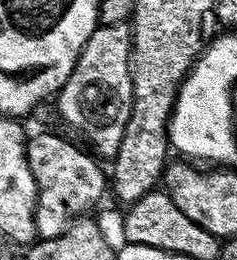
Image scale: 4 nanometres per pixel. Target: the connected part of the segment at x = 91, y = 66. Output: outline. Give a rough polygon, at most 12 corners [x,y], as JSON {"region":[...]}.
{"region":[[99,23],[56,94],[99,157],[118,153],[134,101],[129,23]]}

